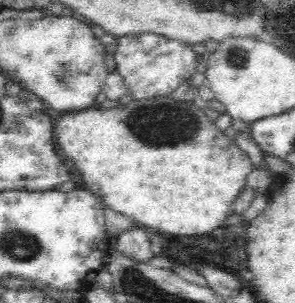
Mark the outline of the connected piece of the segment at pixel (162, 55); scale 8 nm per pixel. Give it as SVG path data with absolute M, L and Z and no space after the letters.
M144 33L117 37L114 55L116 69L126 85L126 94L134 100L170 95L182 82L190 79L196 70L198 51L190 45L166 38L164 35Z

